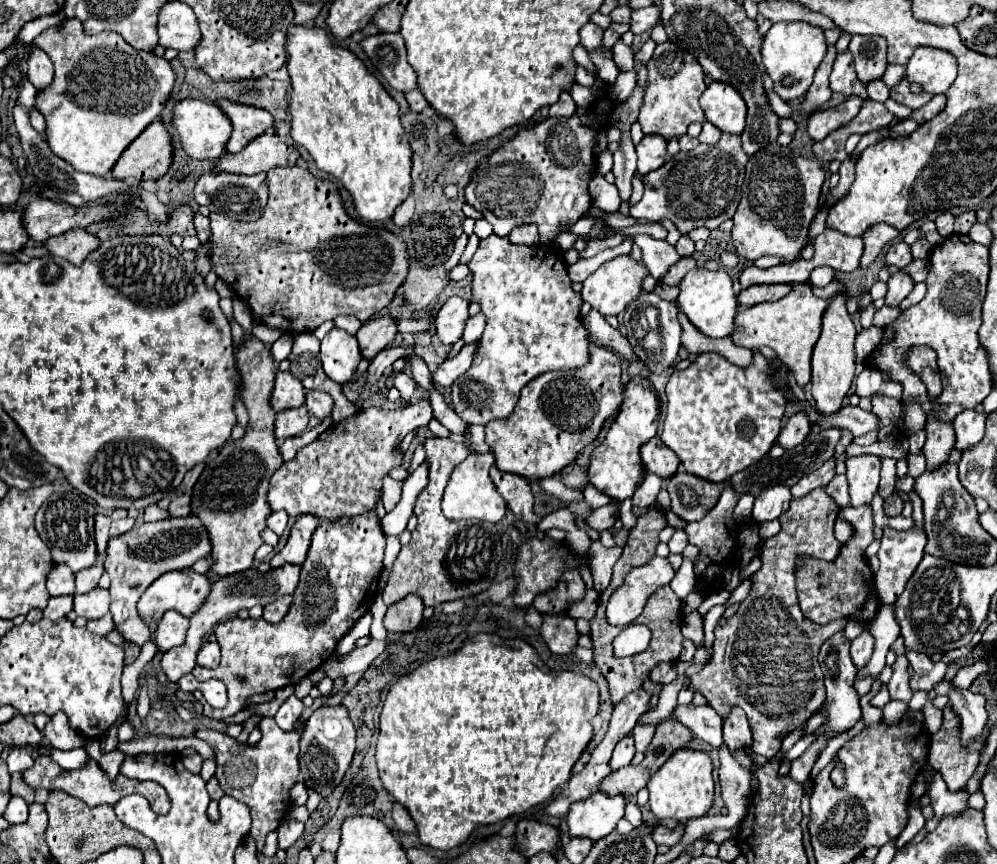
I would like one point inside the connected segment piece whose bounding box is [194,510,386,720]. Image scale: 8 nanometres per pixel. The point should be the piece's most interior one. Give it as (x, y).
(339, 582)

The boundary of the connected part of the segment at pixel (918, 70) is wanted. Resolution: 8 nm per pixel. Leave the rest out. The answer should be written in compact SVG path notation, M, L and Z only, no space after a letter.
M918 48L906 66L906 78L910 84L918 84L922 92L944 94L956 80L956 60L948 52L938 52L936 48Z

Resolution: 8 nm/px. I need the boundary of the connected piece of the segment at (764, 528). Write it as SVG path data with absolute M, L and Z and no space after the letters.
M778 519L763 523L760 526L759 535L763 540L775 536L781 530L781 524Z

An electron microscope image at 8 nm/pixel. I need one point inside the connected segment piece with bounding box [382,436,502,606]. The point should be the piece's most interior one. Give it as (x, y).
(446, 559)

